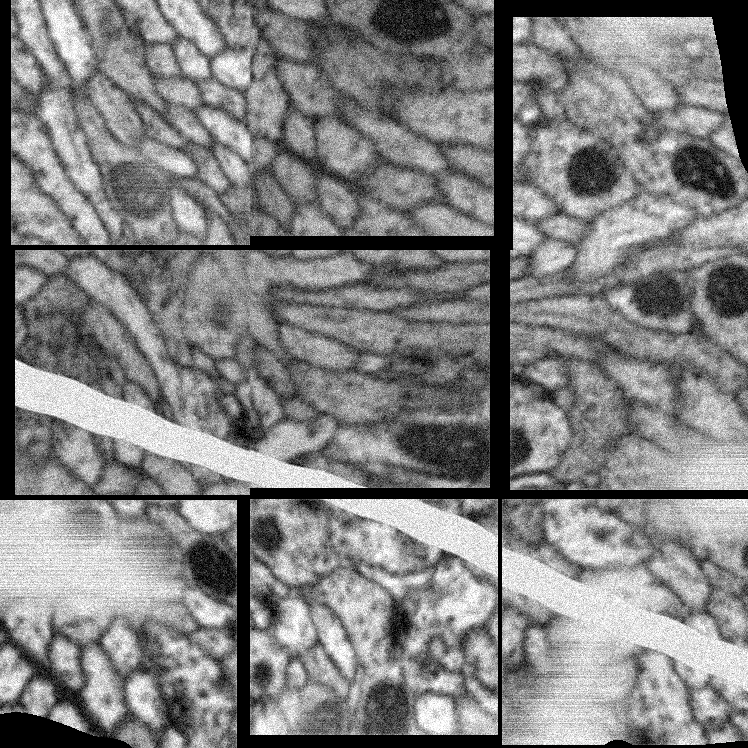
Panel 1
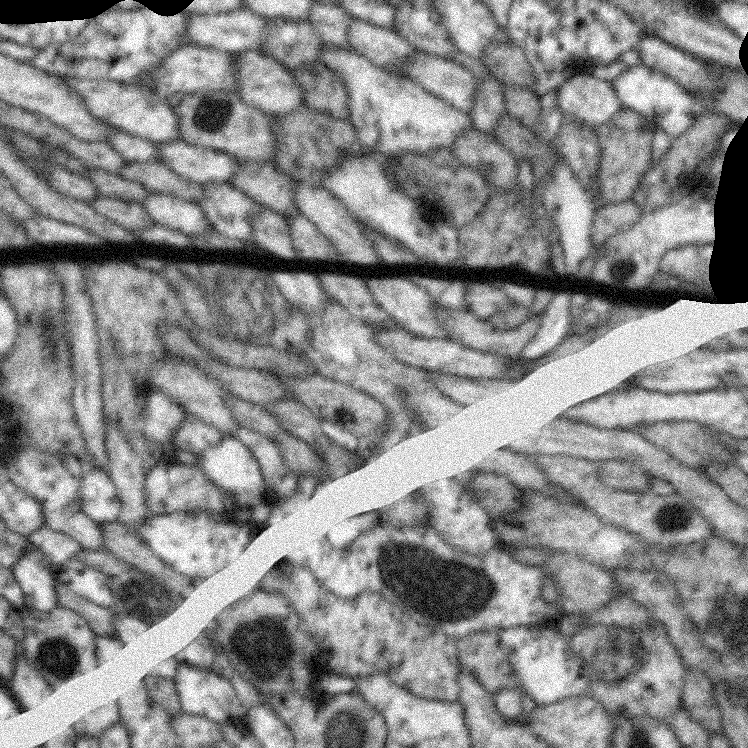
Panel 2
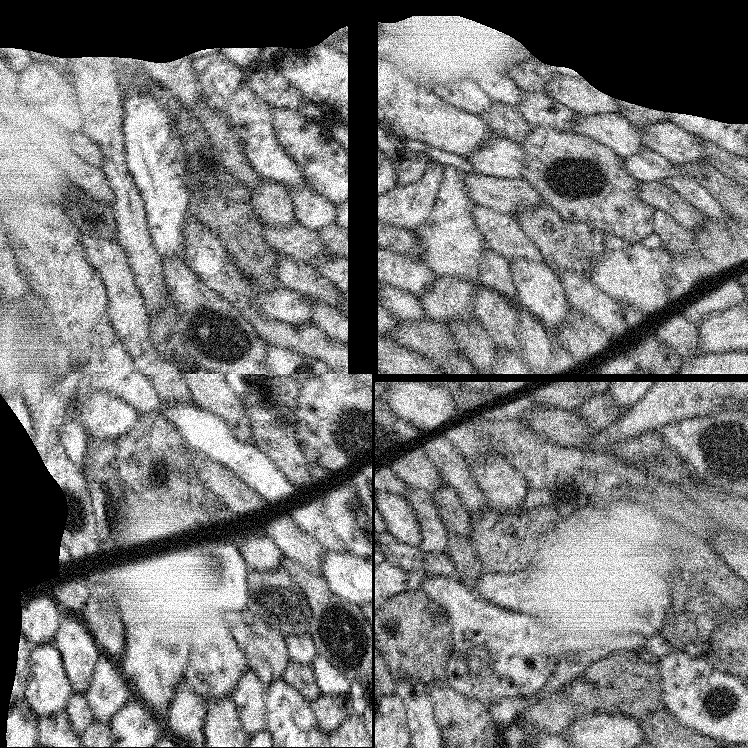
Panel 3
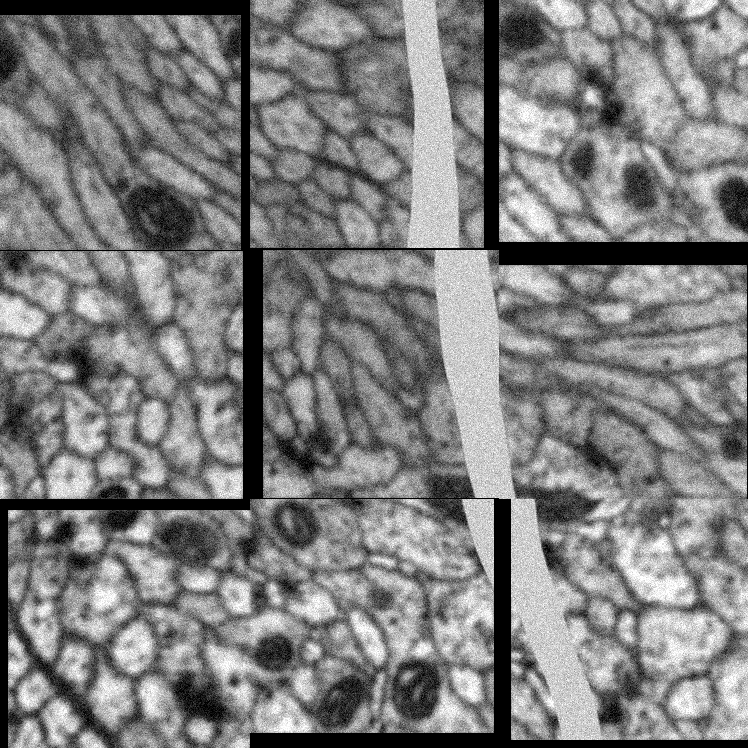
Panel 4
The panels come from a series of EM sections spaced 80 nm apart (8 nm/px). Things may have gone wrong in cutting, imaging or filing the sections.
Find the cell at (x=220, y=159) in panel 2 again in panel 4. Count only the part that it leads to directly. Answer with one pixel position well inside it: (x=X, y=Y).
(x=254, y=86)

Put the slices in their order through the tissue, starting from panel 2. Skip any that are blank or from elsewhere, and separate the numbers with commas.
2, 4, 1, 3

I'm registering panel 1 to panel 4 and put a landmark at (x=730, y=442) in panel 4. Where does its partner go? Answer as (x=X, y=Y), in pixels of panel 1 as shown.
(x=676, y=360)

